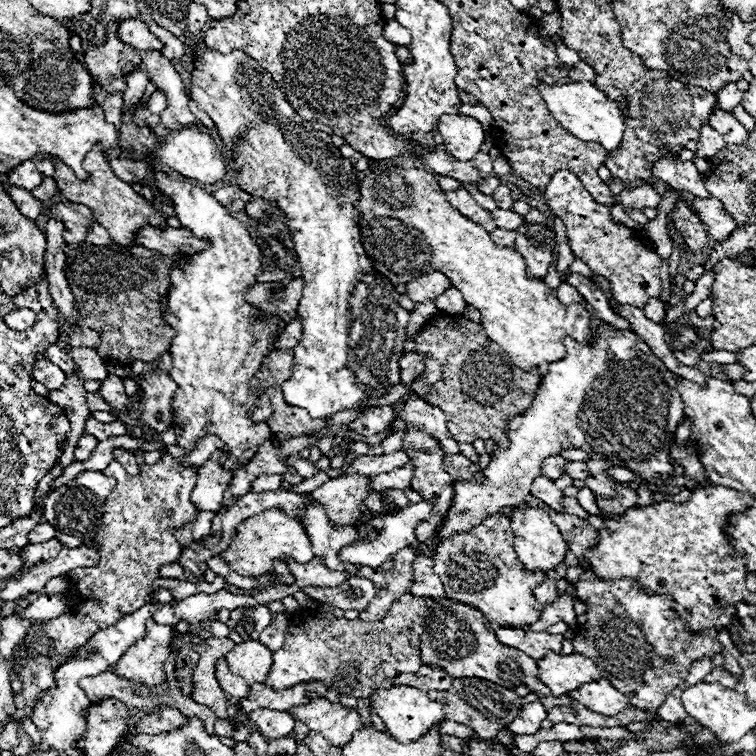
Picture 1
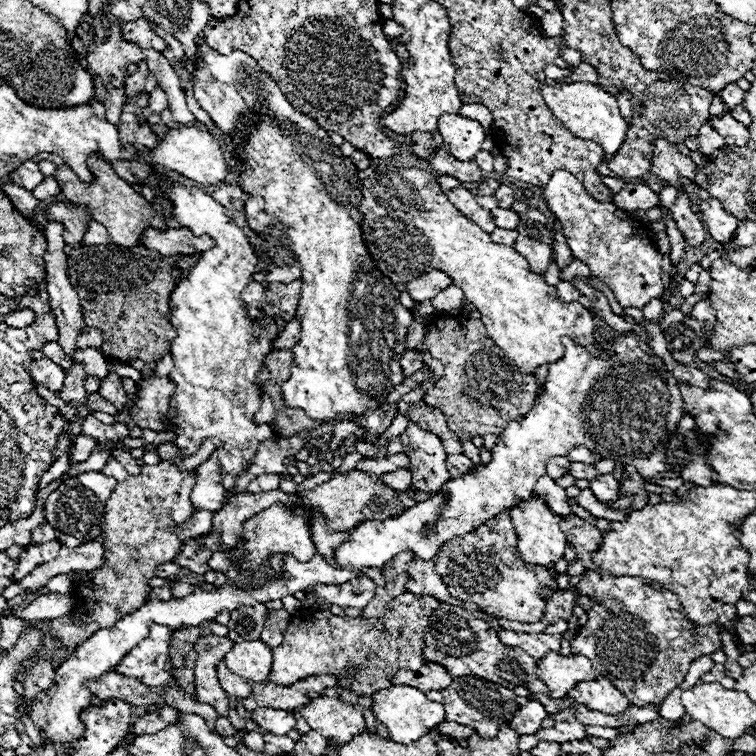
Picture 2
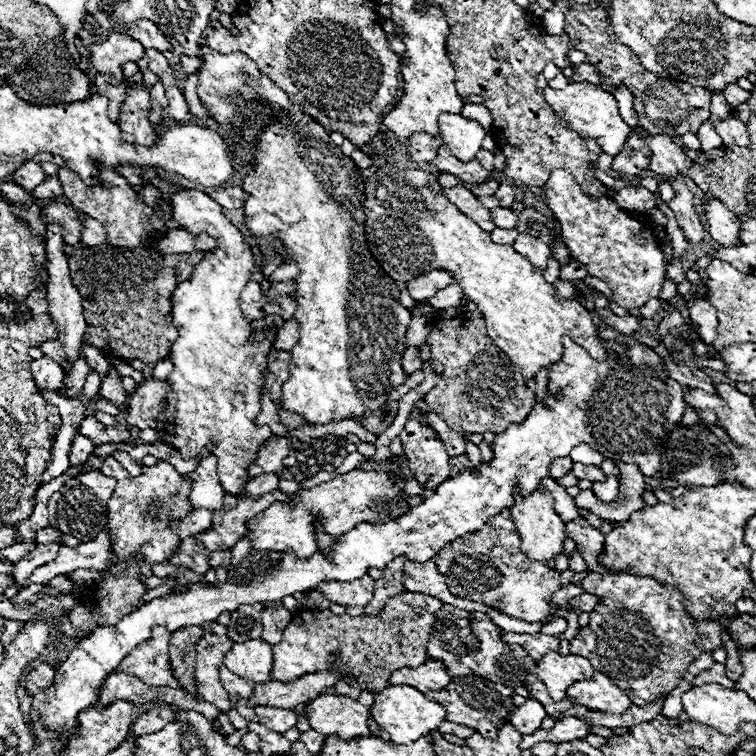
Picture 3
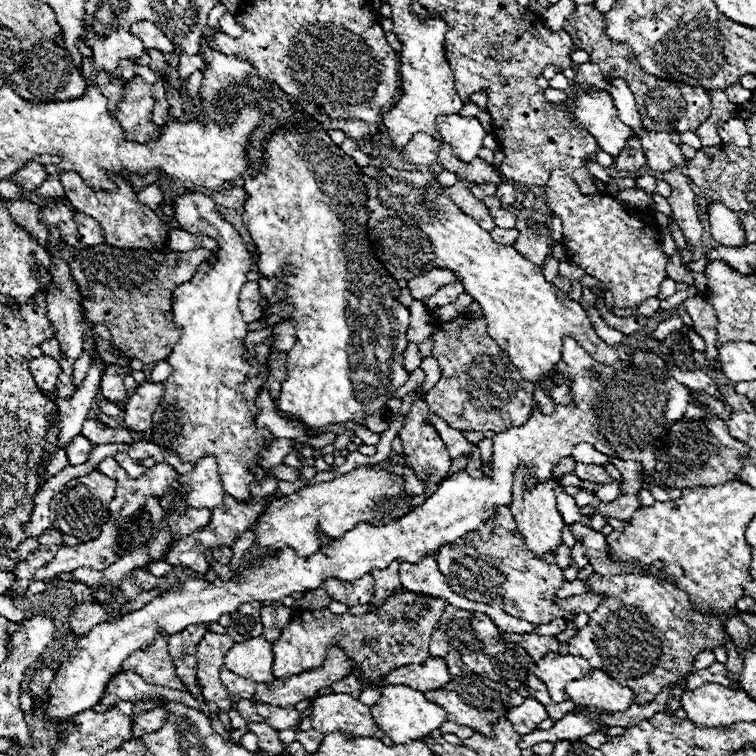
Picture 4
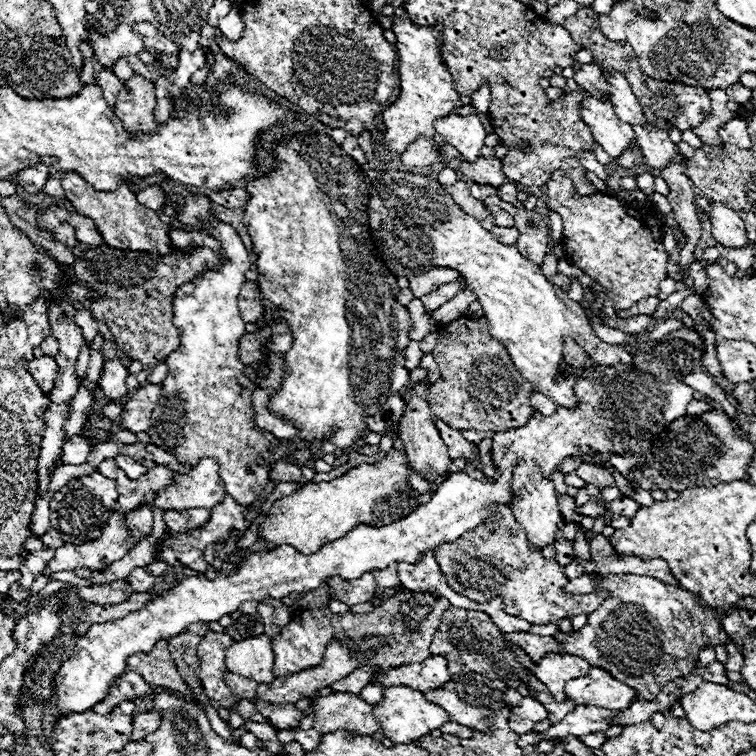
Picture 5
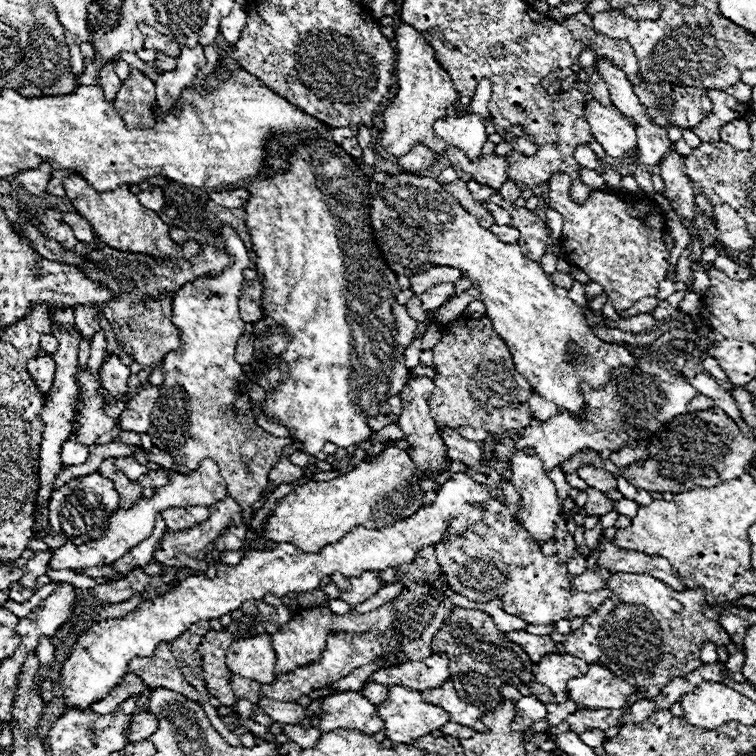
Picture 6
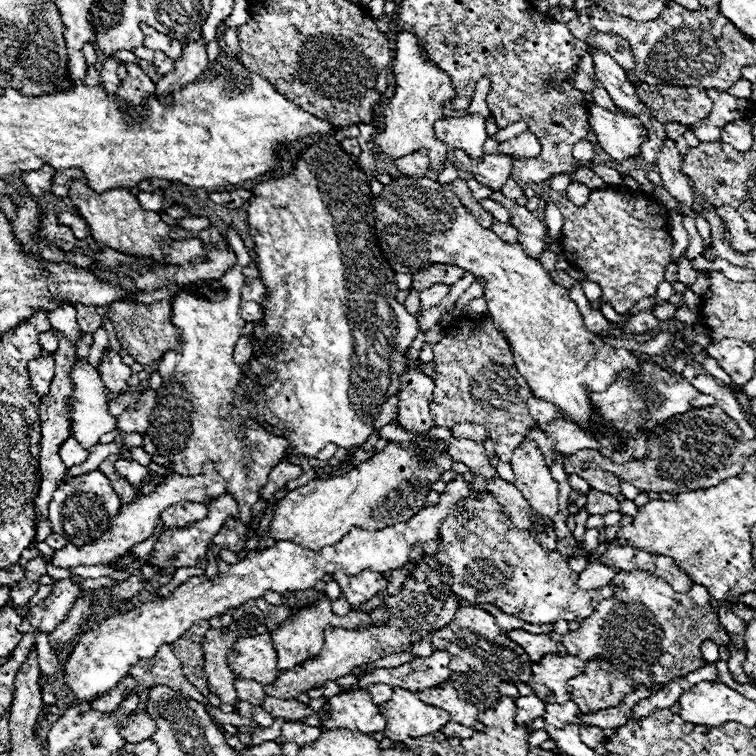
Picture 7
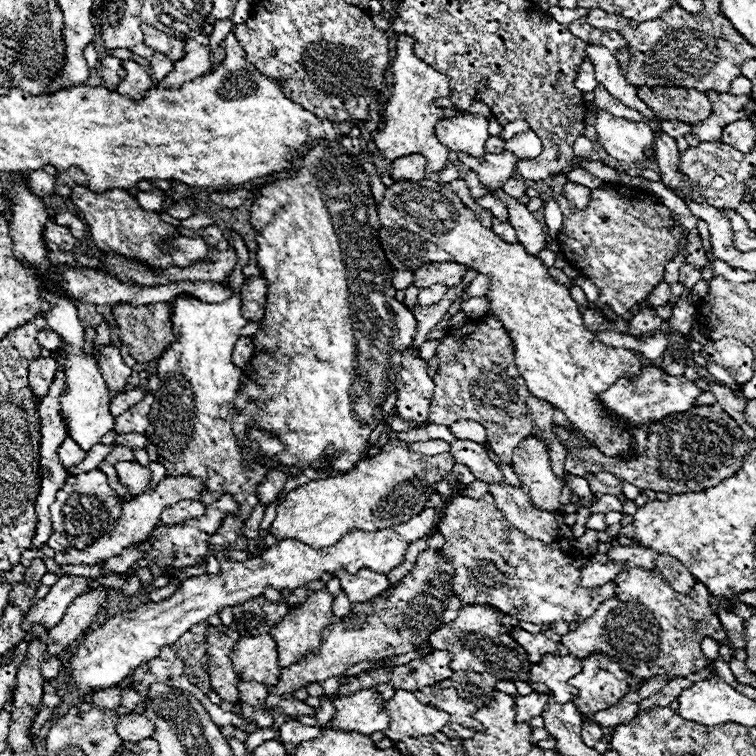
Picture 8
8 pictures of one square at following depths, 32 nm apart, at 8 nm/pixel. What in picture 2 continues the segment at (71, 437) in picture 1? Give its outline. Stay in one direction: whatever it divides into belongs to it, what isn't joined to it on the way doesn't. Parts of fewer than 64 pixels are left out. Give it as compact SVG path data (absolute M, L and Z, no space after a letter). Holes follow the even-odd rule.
M74 362L72 370L68 372L62 390L58 392L58 396L66 402L74 402L80 406L80 416L78 420L72 424L72 442L74 438L80 434L82 430L82 422L88 416L88 406L86 406L86 394L84 394L84 380L86 380L86 370L82 362Z

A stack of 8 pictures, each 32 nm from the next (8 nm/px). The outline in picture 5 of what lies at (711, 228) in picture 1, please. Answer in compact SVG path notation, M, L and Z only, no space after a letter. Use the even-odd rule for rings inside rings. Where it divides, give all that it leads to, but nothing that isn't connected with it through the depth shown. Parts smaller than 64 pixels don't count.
M712 204L710 212L712 222L712 236L728 248L746 248L750 246L744 220L732 208L724 204Z

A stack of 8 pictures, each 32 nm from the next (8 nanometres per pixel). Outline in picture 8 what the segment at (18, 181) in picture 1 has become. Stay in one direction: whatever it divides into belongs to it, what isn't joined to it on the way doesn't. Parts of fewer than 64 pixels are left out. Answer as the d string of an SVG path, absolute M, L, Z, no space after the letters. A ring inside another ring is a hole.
M44 166L40 170L34 170L28 174L28 184L32 186L32 192L40 198L46 196L54 196L54 186L56 186L56 178L58 178L58 170L52 166Z

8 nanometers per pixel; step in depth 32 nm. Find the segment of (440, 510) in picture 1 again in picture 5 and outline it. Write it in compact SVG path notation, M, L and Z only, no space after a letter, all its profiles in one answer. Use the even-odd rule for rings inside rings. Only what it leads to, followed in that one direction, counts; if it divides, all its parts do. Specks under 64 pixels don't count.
M422 380L422 382L416 382L412 386L412 390L408 390L402 400L406 404L404 408L404 414L400 416L400 438L404 442L404 452L408 454L408 460L412 462L414 470L418 472L420 478L424 480L430 480L430 482L436 482L438 476L446 474L448 472L448 464L450 464L450 458L448 458L448 450L440 438L440 432L436 430L436 424L432 420L432 414L430 414L430 408L428 408L428 402L426 402L426 396L428 396L428 382Z

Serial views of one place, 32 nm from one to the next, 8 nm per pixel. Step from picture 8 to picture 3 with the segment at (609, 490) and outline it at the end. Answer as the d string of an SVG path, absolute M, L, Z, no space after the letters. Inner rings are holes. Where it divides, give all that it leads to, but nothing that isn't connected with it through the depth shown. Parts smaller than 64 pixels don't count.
M576 462L572 466L572 474L578 478L578 480L590 480L590 482L604 482L606 480L606 474L594 464L586 465Z

